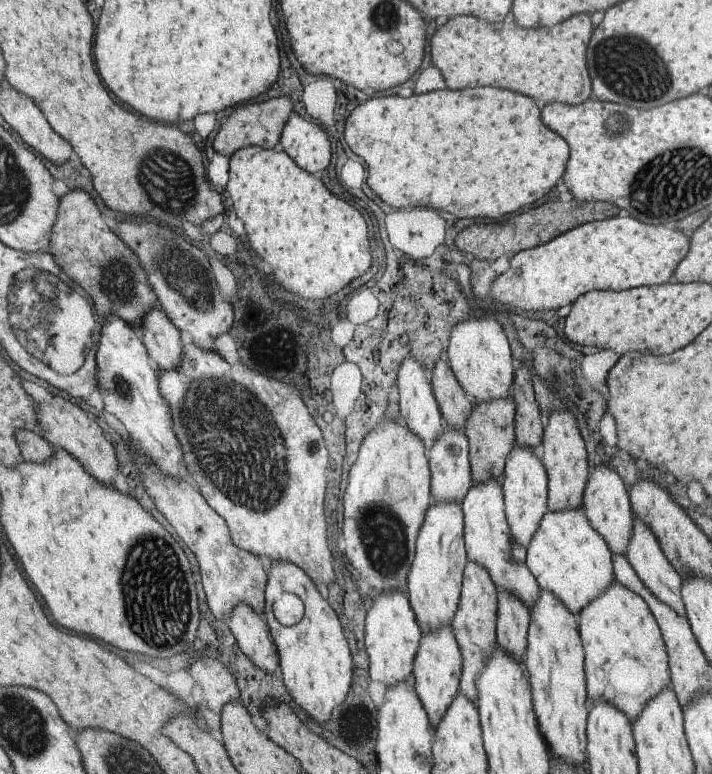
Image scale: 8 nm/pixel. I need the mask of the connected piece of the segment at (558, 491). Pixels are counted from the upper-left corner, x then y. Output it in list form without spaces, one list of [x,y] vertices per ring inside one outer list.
[[[556,411],[549,418],[546,433],[541,442],[542,458],[548,474],[548,512],[557,513],[568,509],[580,509],[584,505],[584,494],[589,480],[588,458],[584,440],[570,412]]]

